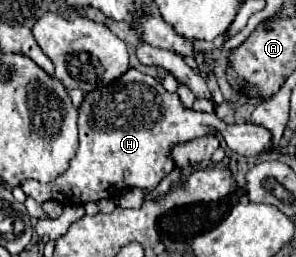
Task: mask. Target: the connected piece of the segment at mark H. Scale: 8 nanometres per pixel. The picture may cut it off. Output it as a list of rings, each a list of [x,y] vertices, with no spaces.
[[[129,68],[121,78],[85,94],[79,106],[77,154],[69,162],[69,168],[63,172],[63,176],[53,182],[53,186],[59,186],[57,190],[63,198],[47,198],[47,186],[41,188],[41,184],[35,180],[25,180],[21,188],[37,202],[59,200],[61,204],[63,200],[67,204],[99,202],[125,188],[153,190],[171,172],[171,168],[175,168],[169,156],[173,144],[217,132],[221,132],[227,146],[241,156],[279,152],[279,146],[273,144],[273,136],[267,128],[253,122],[227,126],[215,116],[215,112],[207,114],[185,108],[177,92],[167,92],[153,76]]]

